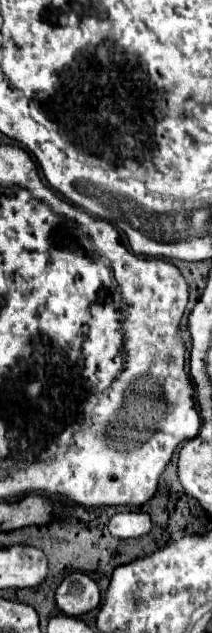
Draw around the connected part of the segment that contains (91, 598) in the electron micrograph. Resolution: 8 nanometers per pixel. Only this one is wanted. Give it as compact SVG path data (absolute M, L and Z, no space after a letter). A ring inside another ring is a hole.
M72 572L58 586L56 604L68 616L82 616L100 604L100 588L90 576Z

